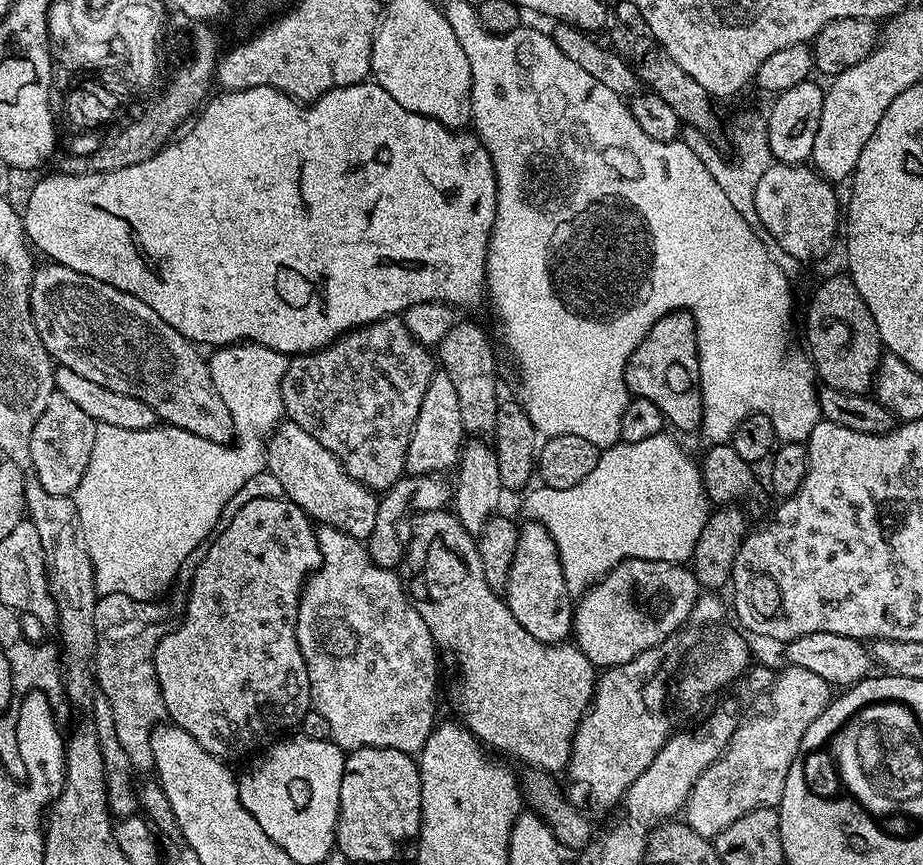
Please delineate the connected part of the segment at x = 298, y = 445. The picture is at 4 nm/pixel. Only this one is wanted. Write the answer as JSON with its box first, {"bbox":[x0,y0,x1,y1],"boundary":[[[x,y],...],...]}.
{"bbox":[264,422,378,541],"boundary":[[[291,422],[281,423],[267,437],[264,459],[267,475],[276,479],[281,488],[279,491],[293,500],[317,525],[337,528],[355,540],[367,541],[374,528],[374,518],[378,518],[377,493],[350,478],[338,458],[330,454],[314,434],[306,434],[302,426]]]}

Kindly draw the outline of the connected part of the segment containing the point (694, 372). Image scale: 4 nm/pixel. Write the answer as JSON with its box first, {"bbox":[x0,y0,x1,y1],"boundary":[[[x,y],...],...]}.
{"bbox":[624,310,702,432],"boundary":[[[683,310],[679,312],[668,312],[662,318],[658,318],[654,322],[654,326],[648,328],[648,332],[642,338],[642,342],[638,342],[638,346],[633,350],[630,354],[630,358],[626,362],[626,366],[624,367],[624,386],[632,396],[641,396],[650,402],[654,402],[654,406],[658,406],[658,410],[662,410],[665,421],[667,421],[671,427],[673,424],[674,427],[681,428],[684,432],[692,432],[695,428],[697,431],[697,429],[701,427],[702,409],[700,407],[700,367],[698,366],[698,350],[696,349],[696,323],[689,312]]]}

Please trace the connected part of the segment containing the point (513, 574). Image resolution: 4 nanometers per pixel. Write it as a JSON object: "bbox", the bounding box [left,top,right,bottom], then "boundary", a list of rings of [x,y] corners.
{"bbox":[506,522,574,644],"boundary":[[[535,522],[525,525],[520,528],[518,534],[514,562],[510,562],[510,576],[506,589],[508,608],[524,627],[526,634],[538,638],[538,642],[543,644],[559,644],[567,641],[572,632],[574,596],[566,586],[558,550],[546,526]]]}

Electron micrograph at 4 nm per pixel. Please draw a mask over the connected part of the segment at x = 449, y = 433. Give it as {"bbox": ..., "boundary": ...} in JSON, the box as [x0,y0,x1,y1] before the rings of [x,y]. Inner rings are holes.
{"bbox":[405,370,465,476],"boundary":[[[443,370],[433,371],[410,434],[410,444],[406,450],[405,473],[409,476],[435,476],[444,474],[447,468],[455,469],[465,440],[462,410],[458,410],[458,394],[454,391],[454,382],[450,382],[450,378]]]}

